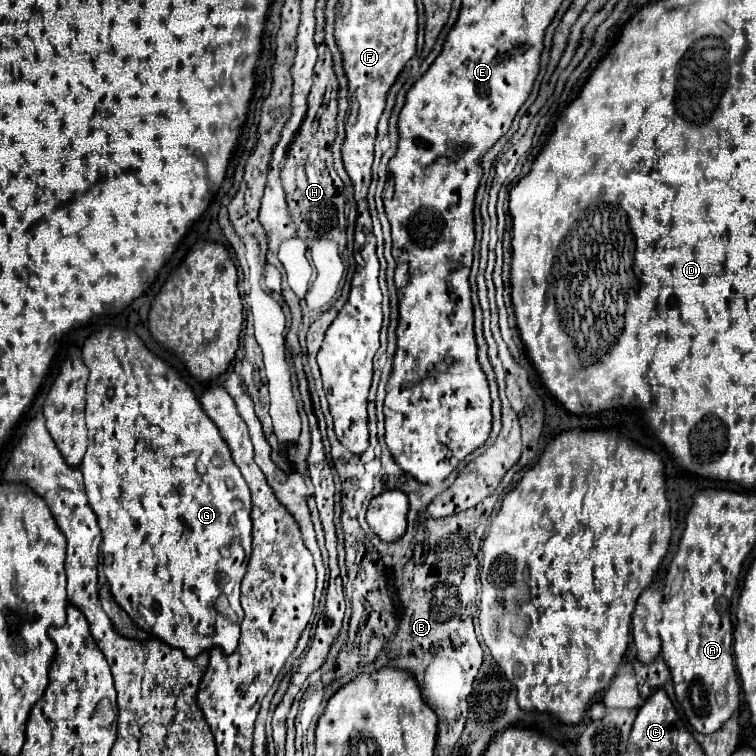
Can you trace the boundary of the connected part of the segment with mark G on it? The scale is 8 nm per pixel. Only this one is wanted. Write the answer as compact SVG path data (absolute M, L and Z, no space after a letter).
M103 326L95 334L91 334L83 344L83 362L89 368L89 384L87 384L87 430L89 430L89 446L87 454L81 462L81 472L85 478L85 490L89 496L89 504L93 512L97 514L101 532L103 532L103 570L107 576L107 582L111 586L111 594L117 600L117 604L133 618L133 622L149 632L151 636L163 640L171 648L183 650L187 656L197 656L203 650L209 650L213 646L223 648L225 654L231 654L237 648L239 642L239 626L243 622L243 608L239 604L239 584L245 576L245 564L249 562L251 552L251 492L247 482L243 480L237 464L231 458L229 446L221 440L221 434L217 432L217 426L209 416L205 416L205 410L201 410L201 404L191 390L191 386L181 378L181 374L169 366L165 360L155 356L143 340L129 330L115 328L115 326Z

